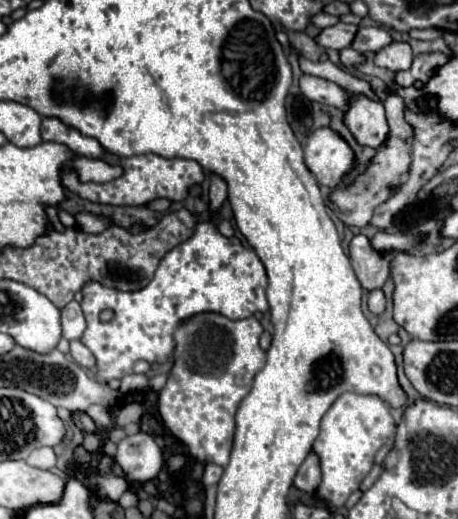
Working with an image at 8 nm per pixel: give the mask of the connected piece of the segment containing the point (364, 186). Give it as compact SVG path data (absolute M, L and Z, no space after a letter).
M389 92L383 106L385 106L385 112L387 112L387 120L391 122L391 130L395 130L395 134L391 134L391 142L387 142L387 146L383 146L383 150L377 152L371 166L363 174L357 176L353 186L337 188L337 190L331 192L331 204L329 206L345 226L357 226L357 228L367 226L371 222L373 210L393 194L393 190L401 184L401 178L409 172L409 166L411 166L411 134L413 134L413 128L403 118L405 100L399 94Z

